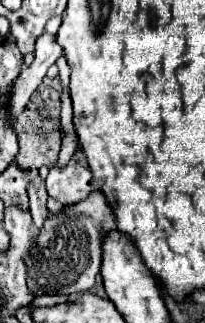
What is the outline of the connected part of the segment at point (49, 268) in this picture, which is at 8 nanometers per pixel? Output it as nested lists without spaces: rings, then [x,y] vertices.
[[[91,191],[91,195],[75,205],[67,205],[65,211],[49,215],[43,229],[39,231],[37,249],[31,251],[27,259],[27,283],[35,295],[43,293],[81,293],[95,285],[95,277],[101,267],[101,235],[115,229],[113,207],[101,191]]]

